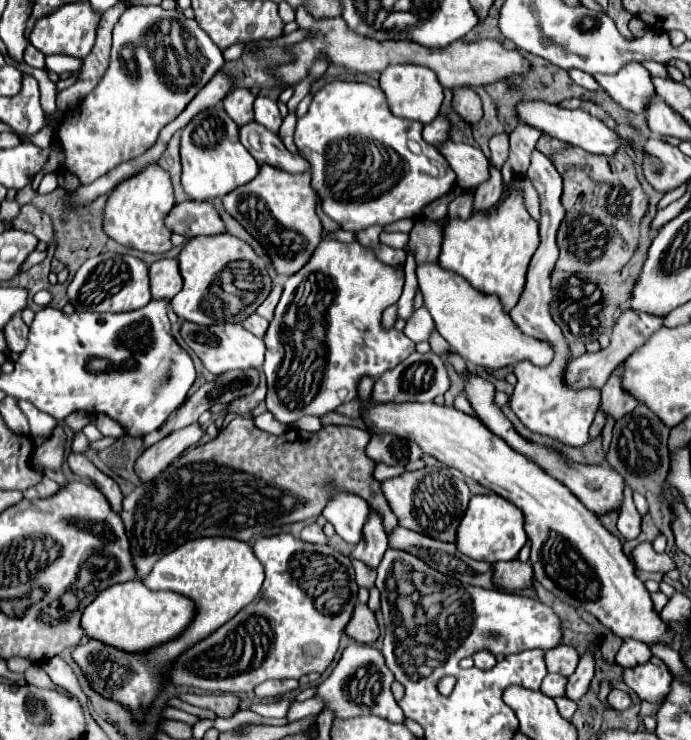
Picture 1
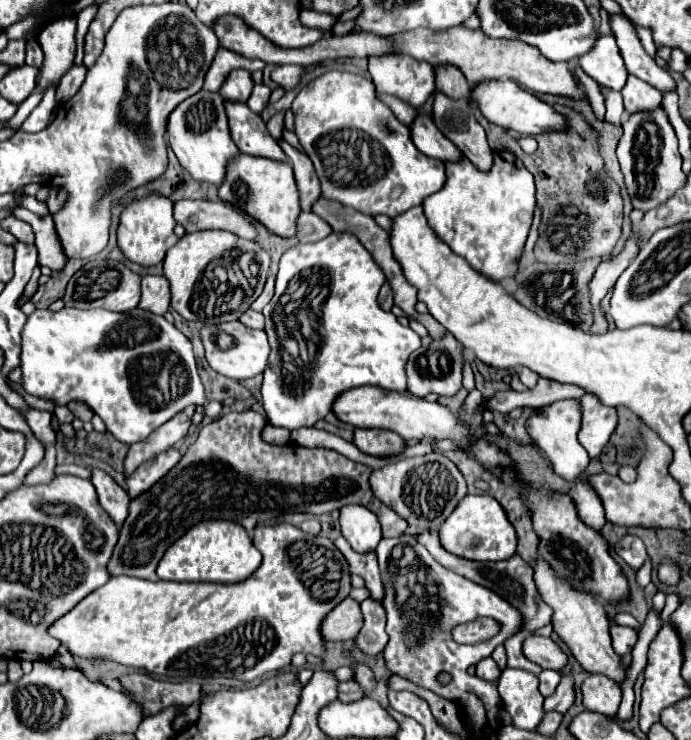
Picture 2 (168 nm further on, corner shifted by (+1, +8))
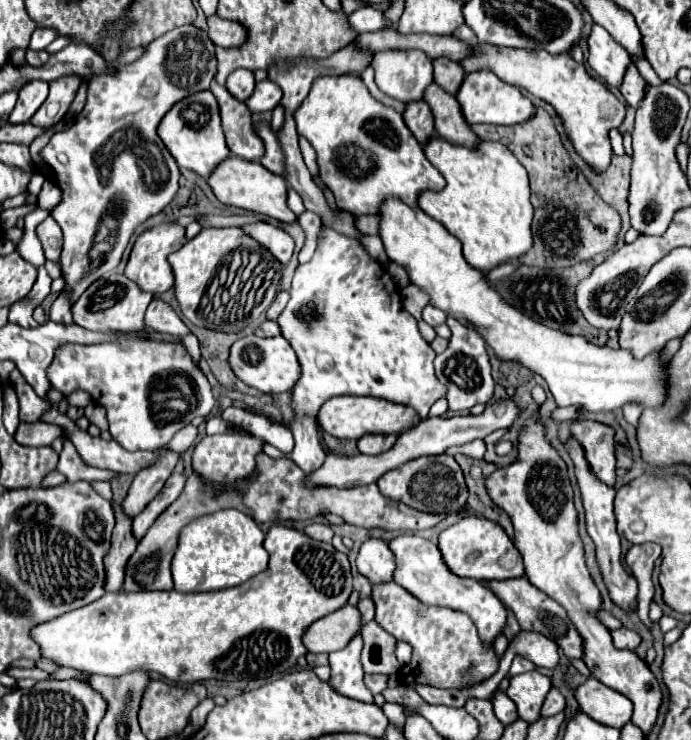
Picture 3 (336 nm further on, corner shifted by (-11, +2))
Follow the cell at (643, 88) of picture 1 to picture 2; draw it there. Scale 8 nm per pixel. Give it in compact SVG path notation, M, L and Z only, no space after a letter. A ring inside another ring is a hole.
M598 34L592 50L582 54L578 62L592 80L610 90L620 90L628 78L624 60L616 48L616 40L610 34Z

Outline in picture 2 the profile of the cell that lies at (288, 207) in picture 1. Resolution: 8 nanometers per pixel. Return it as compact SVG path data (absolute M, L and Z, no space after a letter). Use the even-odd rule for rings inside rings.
M238 154L236 160L230 160L226 166L224 182L218 188L220 200L240 208L248 216L262 222L270 232L278 236L294 236L296 218L300 214L300 198L294 184L292 166L286 162L276 162L268 158L252 158L248 154Z

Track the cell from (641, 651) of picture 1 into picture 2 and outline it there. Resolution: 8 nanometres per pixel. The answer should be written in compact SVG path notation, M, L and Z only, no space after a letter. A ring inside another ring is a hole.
M612 624L610 626L610 636L612 636L612 646L614 650L624 656L628 654L634 644L636 644L636 638L638 638L638 632L634 628L628 628L628 626L618 626L618 624Z

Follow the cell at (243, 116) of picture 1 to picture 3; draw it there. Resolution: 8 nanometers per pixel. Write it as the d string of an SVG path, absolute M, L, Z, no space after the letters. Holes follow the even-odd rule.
M236 70L236 72L232 72L228 76L228 80L226 80L226 88L234 98L244 102L246 98L250 98L252 90L256 88L254 72L252 70Z

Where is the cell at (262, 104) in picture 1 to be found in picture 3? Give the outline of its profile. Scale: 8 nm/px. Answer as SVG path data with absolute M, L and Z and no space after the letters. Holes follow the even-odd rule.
M264 80L256 84L254 94L246 100L246 106L254 114L268 112L268 110L274 110L276 104L280 104L280 98L282 98L282 90L272 80Z

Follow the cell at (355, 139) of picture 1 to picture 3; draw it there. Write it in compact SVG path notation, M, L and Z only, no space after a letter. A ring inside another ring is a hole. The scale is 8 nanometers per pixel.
M352 74L344 76L322 76L312 84L310 94L296 110L298 134L308 138L318 154L320 178L330 186L340 210L348 210L356 216L360 214L378 214L380 206L388 198L398 198L410 208L418 208L418 196L424 190L440 192L446 186L444 176L428 162L424 148L418 144L414 134L408 130L402 114L394 108L380 104L366 88L366 84Z

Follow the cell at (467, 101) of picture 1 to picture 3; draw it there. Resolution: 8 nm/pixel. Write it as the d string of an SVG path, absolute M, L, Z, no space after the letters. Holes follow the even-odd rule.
M434 58L432 62L434 62L434 82L448 94L456 96L466 76L464 68L450 58Z

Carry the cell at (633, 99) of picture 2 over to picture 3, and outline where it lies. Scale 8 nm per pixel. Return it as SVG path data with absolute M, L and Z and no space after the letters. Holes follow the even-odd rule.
M630 64L628 72L626 72L626 76L624 76L624 84L622 84L622 88L620 88L620 92L622 92L624 100L628 102L628 106L632 106L632 108L640 106L640 100L644 98L644 90L646 90L646 88L648 88L648 84L646 84L646 80L640 76L638 68L636 68L634 64Z

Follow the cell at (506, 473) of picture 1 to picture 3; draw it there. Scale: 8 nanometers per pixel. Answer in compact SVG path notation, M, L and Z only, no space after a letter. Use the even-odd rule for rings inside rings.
M336 396L330 398L318 412L318 424L326 432L334 434L336 438L354 438L358 440L364 434L402 434L404 430L410 430L410 426L420 424L420 414L412 410L410 406L388 402L384 398L372 398L372 396Z

